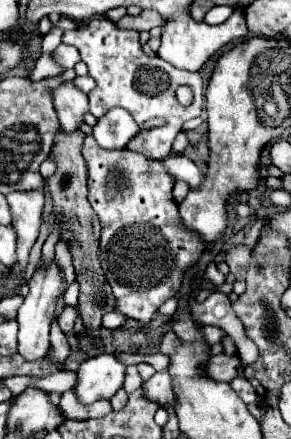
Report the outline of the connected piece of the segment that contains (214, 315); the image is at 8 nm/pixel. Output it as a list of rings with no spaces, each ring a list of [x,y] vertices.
[[[215,291],[205,301],[191,299],[191,309],[193,309],[195,319],[201,325],[215,325],[215,327],[223,329],[233,339],[242,363],[238,371],[238,377],[245,378],[245,367],[257,359],[259,351],[257,351],[257,345],[247,337],[245,325],[235,315],[229,297],[221,291]]]

